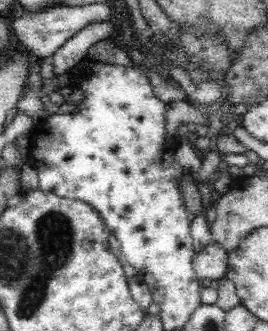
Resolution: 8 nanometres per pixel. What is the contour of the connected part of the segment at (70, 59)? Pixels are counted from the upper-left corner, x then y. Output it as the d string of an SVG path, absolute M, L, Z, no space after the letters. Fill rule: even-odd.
M90 23L86 29L78 31L72 39L68 39L50 59L52 63L52 75L60 77L66 75L68 69L76 67L76 63L80 63L82 59L88 59L88 49L102 41L102 39L112 39L112 35L116 33L116 25L114 23Z

